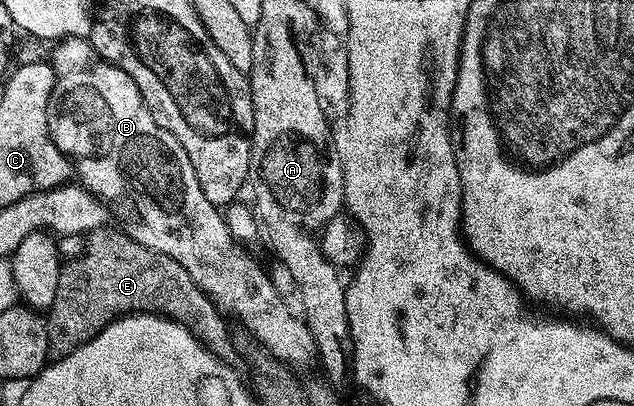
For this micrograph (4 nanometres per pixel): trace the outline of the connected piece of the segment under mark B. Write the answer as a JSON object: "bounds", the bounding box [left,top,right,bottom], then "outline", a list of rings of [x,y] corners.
{"bounds":[46,37,316,364],"outline":[[[65,37],[55,46],[58,47],[52,57],[54,87],[46,102],[48,132],[59,149],[76,163],[76,174],[82,177],[79,178],[81,185],[106,203],[107,211],[122,221],[119,222],[120,229],[129,238],[179,262],[223,315],[234,317],[238,321],[235,323],[248,331],[272,357],[287,364],[312,358],[316,351],[305,321],[297,313],[290,314],[290,306],[274,287],[273,280],[230,231],[223,211],[213,206],[204,192],[200,192],[200,180],[196,180],[188,152],[184,152],[180,140],[176,140],[172,132],[156,124],[132,76],[104,61],[86,38]]]}

